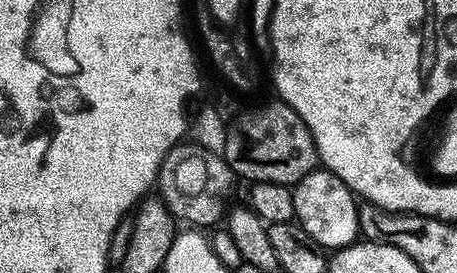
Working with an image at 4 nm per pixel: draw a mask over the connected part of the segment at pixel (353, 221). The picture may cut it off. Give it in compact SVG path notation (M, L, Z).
M315 168L308 176L301 178L292 189L294 192L294 217L312 240L330 252L359 241L358 212L360 206L356 201L356 195L332 171Z

